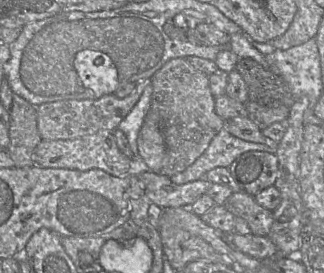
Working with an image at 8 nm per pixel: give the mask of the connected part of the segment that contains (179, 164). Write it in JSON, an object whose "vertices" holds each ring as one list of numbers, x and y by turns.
{"vertices":[[174,58,166,62,150,79,152,84,151,106,146,121,154,121,164,138,166,155,158,174,172,177,186,170,208,148,211,140,225,129,225,121,215,111,215,98,211,93,209,76,195,69,185,58]]}

